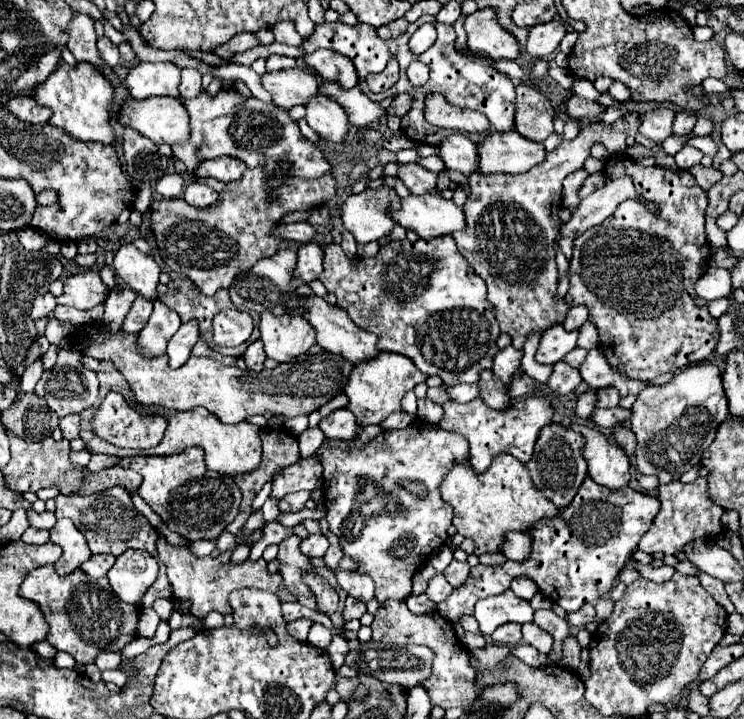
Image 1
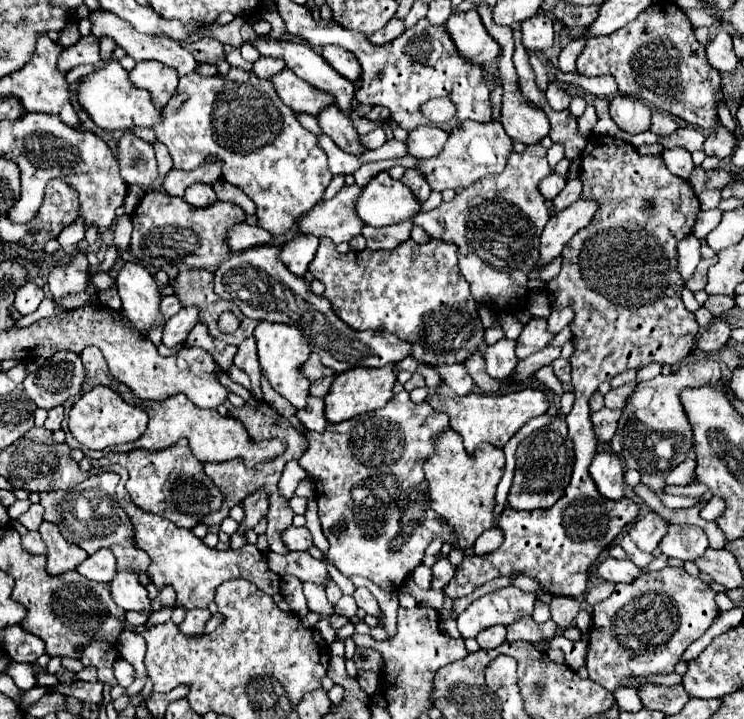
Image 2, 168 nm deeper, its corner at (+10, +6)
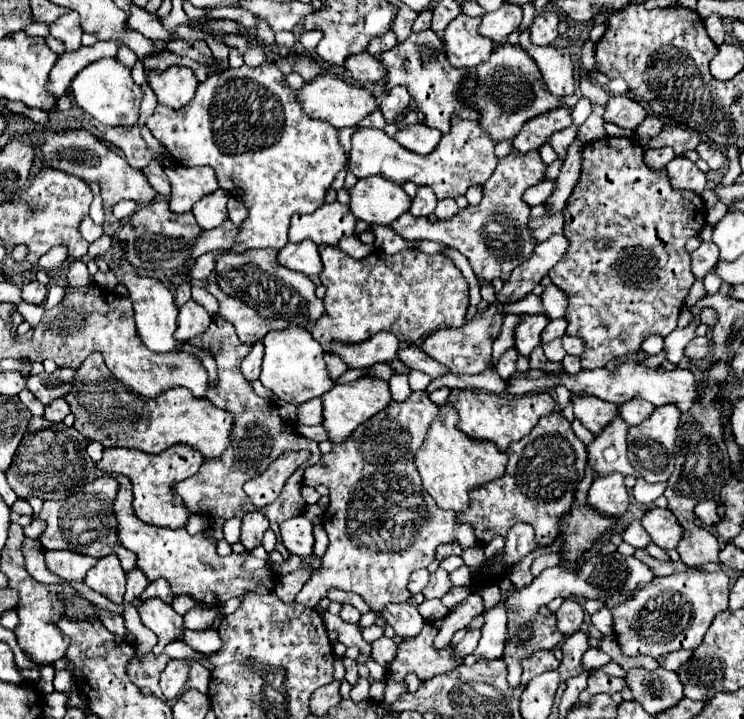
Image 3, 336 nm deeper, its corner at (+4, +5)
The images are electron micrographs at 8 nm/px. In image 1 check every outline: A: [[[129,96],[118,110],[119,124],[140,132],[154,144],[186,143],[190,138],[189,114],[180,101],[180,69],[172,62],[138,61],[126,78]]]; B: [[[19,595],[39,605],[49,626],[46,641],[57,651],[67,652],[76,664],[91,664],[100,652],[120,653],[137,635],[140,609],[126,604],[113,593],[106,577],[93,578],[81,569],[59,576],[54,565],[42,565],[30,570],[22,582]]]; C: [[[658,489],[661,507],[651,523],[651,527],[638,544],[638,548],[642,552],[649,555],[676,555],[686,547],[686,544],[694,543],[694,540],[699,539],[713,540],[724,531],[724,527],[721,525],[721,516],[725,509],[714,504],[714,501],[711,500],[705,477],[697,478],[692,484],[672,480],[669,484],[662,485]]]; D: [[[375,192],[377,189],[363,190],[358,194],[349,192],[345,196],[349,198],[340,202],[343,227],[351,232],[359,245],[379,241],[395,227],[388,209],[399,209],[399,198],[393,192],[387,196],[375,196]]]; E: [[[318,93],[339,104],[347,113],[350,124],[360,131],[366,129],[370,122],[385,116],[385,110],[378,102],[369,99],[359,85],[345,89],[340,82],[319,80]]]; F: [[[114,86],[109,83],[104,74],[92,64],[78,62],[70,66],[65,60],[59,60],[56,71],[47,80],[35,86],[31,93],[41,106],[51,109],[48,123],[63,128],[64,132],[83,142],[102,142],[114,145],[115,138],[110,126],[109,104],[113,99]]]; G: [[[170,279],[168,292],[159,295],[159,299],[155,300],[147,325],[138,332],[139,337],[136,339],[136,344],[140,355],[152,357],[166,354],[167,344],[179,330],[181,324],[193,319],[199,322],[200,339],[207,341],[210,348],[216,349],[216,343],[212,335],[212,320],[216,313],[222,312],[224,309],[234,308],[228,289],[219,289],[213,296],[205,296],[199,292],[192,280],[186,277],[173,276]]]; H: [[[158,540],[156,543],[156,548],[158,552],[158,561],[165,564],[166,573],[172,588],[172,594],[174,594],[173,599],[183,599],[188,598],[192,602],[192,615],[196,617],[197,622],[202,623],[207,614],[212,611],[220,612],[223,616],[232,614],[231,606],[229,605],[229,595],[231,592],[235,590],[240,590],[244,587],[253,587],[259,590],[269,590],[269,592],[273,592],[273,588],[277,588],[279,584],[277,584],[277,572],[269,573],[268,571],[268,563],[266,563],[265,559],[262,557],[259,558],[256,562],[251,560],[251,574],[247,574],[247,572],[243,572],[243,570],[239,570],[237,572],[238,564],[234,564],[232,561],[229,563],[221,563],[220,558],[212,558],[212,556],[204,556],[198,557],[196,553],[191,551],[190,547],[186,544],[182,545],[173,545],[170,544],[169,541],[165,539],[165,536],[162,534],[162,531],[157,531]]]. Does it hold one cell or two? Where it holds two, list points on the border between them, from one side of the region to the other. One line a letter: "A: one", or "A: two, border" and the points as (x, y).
A: two, border (129, 96), (146, 98), (159, 95), (179, 99)
B: one
C: one
D: one
E: one
F: one
G: two, border (159, 299), (171, 307), (178, 314), (182, 322)
H: one

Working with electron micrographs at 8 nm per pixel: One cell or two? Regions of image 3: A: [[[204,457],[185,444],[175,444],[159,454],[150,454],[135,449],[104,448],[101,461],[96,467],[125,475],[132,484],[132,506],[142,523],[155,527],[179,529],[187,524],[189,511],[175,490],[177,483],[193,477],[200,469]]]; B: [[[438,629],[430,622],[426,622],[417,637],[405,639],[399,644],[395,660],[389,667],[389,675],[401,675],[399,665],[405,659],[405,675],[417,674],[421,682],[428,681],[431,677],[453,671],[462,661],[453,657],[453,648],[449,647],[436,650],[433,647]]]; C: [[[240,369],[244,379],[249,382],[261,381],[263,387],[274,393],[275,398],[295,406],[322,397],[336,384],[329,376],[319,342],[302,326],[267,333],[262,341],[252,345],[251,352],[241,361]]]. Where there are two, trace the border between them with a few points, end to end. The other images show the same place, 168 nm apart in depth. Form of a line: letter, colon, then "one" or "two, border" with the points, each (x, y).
A: one
B: one
C: two, border (262, 341), (263, 355), (258, 379)

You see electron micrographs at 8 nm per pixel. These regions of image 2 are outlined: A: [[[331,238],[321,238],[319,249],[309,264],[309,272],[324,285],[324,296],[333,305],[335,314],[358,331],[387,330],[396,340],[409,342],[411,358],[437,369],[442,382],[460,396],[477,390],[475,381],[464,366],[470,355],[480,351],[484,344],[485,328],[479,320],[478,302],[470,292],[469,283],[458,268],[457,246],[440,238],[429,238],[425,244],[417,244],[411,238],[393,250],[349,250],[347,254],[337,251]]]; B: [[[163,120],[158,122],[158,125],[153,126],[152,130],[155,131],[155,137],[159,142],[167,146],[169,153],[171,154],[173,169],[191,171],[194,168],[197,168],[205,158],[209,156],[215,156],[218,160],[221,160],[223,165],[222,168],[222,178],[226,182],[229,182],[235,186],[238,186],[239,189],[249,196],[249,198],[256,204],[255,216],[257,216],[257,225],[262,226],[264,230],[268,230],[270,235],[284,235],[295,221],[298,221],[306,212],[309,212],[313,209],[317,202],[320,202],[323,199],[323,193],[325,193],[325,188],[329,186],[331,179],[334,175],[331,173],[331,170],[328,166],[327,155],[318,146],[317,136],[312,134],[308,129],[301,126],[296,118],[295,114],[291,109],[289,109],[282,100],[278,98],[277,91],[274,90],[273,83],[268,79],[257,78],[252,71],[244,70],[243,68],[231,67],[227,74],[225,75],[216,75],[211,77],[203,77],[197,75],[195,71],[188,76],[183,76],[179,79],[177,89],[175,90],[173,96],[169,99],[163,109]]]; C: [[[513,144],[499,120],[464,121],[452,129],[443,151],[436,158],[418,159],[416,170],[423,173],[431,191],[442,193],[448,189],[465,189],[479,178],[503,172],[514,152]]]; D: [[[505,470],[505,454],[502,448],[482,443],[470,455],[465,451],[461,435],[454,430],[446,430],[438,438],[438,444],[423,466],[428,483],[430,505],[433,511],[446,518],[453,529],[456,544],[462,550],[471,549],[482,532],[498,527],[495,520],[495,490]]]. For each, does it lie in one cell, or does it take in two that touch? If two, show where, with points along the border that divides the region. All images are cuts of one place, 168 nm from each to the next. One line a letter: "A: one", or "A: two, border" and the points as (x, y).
A: two, border (463, 364), (453, 363), (436, 368)
B: one
C: one
D: one

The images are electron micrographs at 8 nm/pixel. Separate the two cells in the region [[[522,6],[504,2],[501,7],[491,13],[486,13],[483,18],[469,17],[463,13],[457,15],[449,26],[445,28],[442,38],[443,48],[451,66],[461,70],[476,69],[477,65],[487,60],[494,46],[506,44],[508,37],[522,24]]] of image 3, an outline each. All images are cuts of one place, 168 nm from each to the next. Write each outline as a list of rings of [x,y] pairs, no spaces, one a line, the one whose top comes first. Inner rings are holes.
[[[504,2],[501,7],[486,13],[479,25],[479,33],[492,41],[494,46],[506,44],[508,37],[522,24],[522,6]]]
[[[461,13],[445,28],[442,42],[445,55],[451,66],[461,68],[461,70],[476,69],[477,65],[483,63],[483,60],[487,60],[488,56],[491,55],[494,44],[491,40],[480,35],[478,29],[481,21],[480,17],[469,17]]]

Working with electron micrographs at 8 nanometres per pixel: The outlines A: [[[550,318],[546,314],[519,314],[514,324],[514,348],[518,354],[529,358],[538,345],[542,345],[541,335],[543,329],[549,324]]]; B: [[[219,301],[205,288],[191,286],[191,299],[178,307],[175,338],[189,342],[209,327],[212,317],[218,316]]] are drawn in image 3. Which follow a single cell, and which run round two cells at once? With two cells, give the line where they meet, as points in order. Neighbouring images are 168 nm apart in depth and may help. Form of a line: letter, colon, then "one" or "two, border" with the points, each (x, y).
A: one
B: two, border (191, 299), (203, 306), (212, 316)

